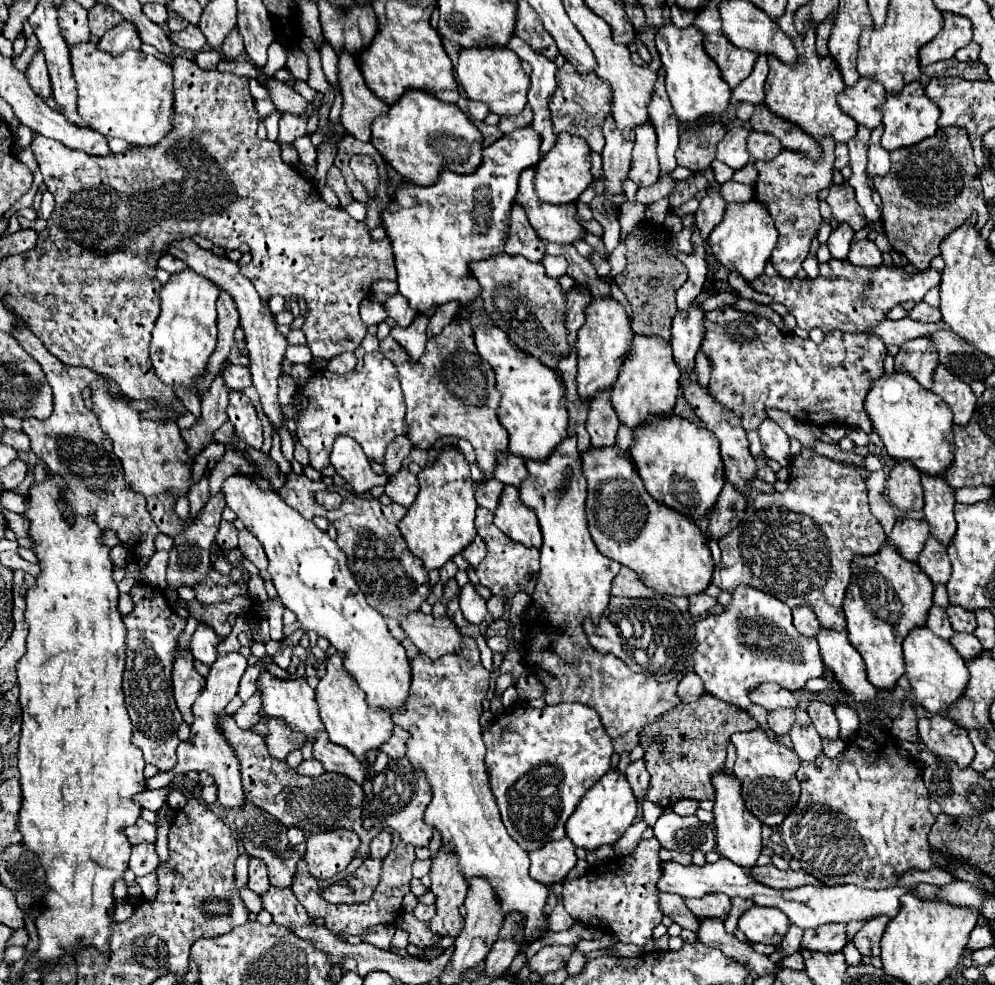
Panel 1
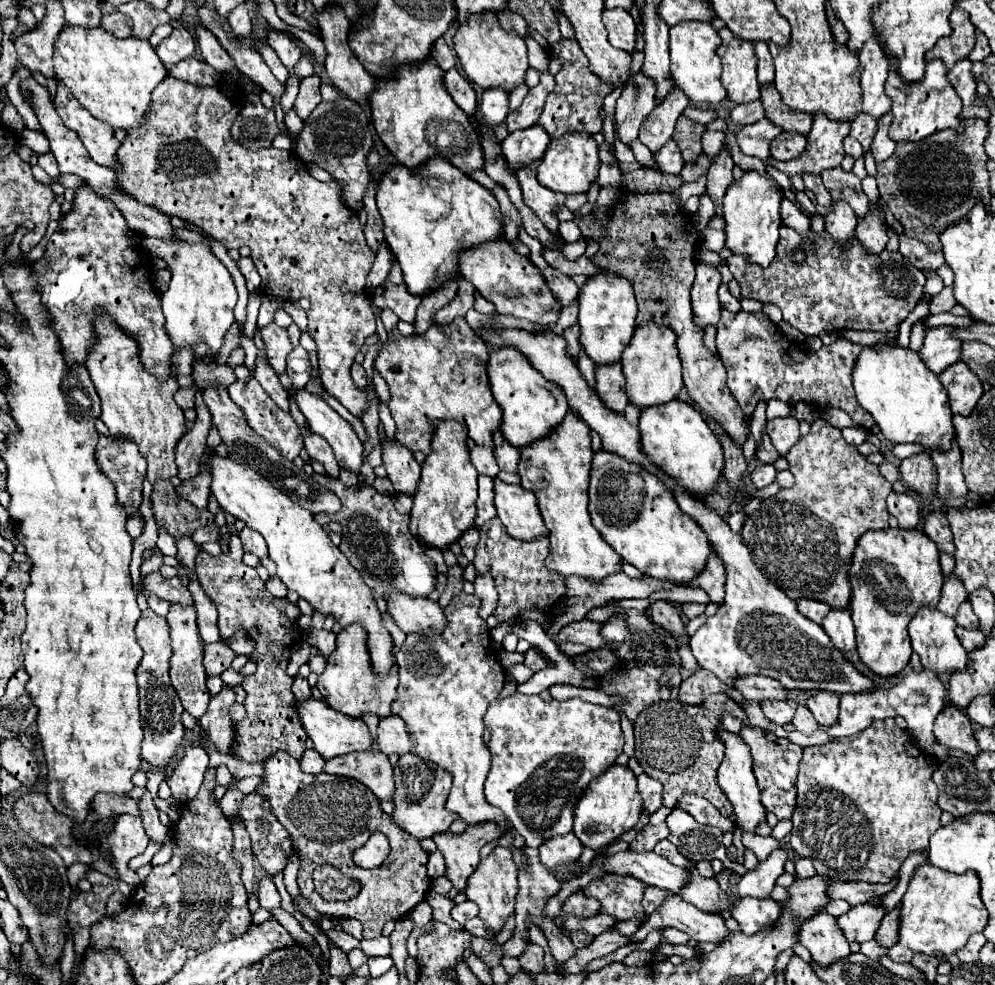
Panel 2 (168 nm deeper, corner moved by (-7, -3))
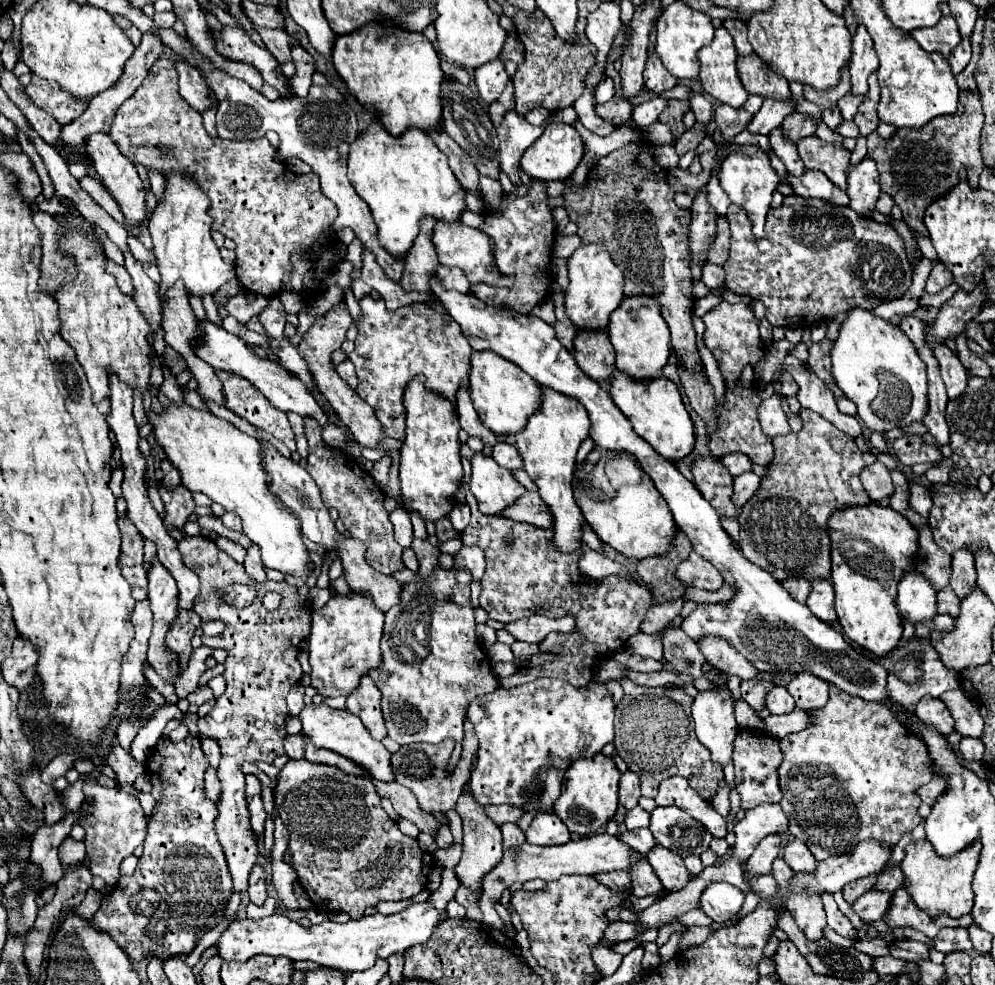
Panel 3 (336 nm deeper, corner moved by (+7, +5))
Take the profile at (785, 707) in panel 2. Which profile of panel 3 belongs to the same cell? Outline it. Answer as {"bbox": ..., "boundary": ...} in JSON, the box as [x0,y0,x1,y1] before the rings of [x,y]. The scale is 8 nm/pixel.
{"bbox":[741,678,773,710],"boundary":[[[759,678],[743,680],[741,682],[741,698],[753,710],[761,710],[765,706],[765,692],[769,692],[769,688],[773,688],[773,684],[771,682],[763,682]]]}

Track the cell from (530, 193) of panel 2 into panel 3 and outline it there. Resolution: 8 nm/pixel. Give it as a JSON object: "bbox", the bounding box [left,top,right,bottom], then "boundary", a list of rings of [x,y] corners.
{"bbox":[497,110,545,184],"boundary":[[[507,110],[505,118],[501,122],[501,126],[497,128],[497,138],[499,138],[499,160],[501,160],[501,170],[511,178],[513,184],[519,184],[519,160],[525,152],[525,148],[529,148],[533,144],[533,140],[537,140],[543,130],[545,130],[545,122],[541,126],[533,126],[529,124],[523,116],[519,116],[515,110]]]}

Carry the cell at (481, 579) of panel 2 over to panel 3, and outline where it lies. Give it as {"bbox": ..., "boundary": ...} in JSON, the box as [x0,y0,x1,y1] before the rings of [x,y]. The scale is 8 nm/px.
{"bbox":[453,546,485,580],"boundary":[[[461,546],[461,550],[453,556],[457,568],[467,568],[475,580],[479,580],[485,572],[485,554],[479,546]]]}

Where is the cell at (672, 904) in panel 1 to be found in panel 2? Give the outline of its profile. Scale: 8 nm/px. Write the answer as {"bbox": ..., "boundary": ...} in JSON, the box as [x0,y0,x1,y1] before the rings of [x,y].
{"bbox":[643,886,671,914],"boundary":[[[647,886],[647,892],[643,896],[643,908],[647,914],[653,914],[655,910],[659,910],[659,906],[671,896],[671,892],[667,890],[659,890],[655,886]]]}

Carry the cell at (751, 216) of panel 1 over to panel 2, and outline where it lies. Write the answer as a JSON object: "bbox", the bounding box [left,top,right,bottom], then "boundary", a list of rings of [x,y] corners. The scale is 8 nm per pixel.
{"bbox":[723,172,781,268],"boundary":[[[745,172],[739,182],[733,182],[723,198],[723,218],[725,218],[725,234],[729,248],[733,254],[743,254],[751,264],[767,268],[775,258],[775,248],[779,242],[779,206],[781,206],[781,190],[771,176],[761,176],[759,172]]]}

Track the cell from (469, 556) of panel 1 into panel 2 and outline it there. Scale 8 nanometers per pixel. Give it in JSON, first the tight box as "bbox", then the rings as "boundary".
{"bbox":[459,526,479,562],"boundary":[[[473,526],[469,528],[461,538],[459,538],[459,544],[463,548],[463,554],[465,558],[471,562],[475,558],[475,550],[477,550],[477,544],[479,544],[479,530]]]}

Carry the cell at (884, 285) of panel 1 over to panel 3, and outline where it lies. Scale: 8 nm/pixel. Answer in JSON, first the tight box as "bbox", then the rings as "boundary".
{"bbox":[723,194,913,328],"boundary":[[[797,194],[785,196],[781,208],[769,210],[763,238],[753,236],[751,220],[743,208],[731,204],[725,216],[731,228],[731,252],[723,264],[727,274],[725,286],[739,296],[761,300],[767,308],[767,320],[771,326],[811,328],[811,324],[831,320],[855,306],[873,310],[883,302],[901,298],[911,286],[913,272],[903,238],[893,230],[893,226],[877,224],[875,220],[853,212],[849,206],[837,206],[833,202],[803,198]]]}

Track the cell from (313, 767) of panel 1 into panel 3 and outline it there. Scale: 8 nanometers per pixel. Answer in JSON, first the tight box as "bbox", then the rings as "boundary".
{"bbox":[285,734,305,760],"boundary":[[[293,734],[293,736],[285,736],[285,752],[289,758],[293,760],[301,760],[303,758],[303,746],[305,746],[305,738],[301,734]]]}

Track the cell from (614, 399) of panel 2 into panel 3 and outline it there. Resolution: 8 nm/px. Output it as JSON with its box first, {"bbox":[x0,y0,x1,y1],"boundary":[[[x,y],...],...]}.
{"bbox":[575,330,615,380],"boundary":[[[579,330],[575,340],[575,360],[593,380],[607,380],[615,370],[615,350],[603,330]]]}

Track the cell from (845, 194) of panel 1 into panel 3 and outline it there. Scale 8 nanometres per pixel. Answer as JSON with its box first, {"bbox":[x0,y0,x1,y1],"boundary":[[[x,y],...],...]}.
{"bbox":[797,136,851,190],"boundary":[[[807,136],[797,142],[799,156],[805,162],[805,168],[821,170],[833,184],[845,190],[847,168],[851,152],[837,142],[825,142],[817,136]]]}

